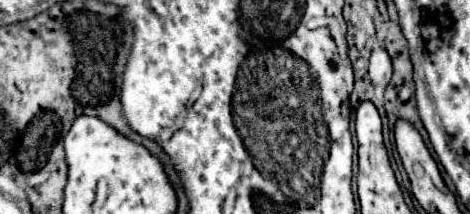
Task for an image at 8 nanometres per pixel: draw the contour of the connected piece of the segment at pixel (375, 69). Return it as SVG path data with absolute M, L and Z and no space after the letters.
M374 47L370 57L370 79L378 89L384 89L392 77L392 61L386 49Z

